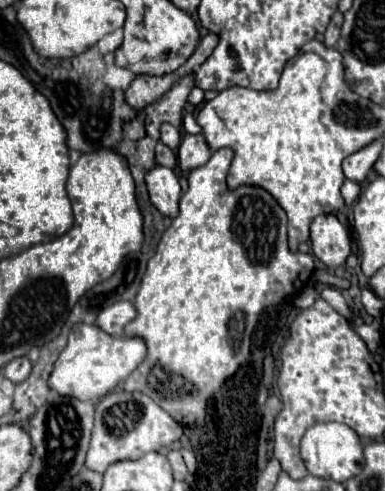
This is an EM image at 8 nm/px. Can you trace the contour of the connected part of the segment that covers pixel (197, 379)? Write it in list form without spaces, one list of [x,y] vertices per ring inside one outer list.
[[[219,149],[213,153],[213,157],[193,169],[187,177],[189,181],[189,191],[183,193],[181,201],[179,201],[179,215],[171,221],[171,227],[163,233],[159,245],[157,245],[157,251],[155,255],[149,259],[147,263],[147,271],[145,271],[145,277],[141,281],[141,289],[135,297],[135,309],[137,309],[137,317],[125,327],[125,335],[137,335],[141,339],[145,339],[147,343],[147,357],[145,361],[127,377],[125,381],[125,389],[127,391],[141,391],[145,395],[149,395],[157,405],[161,405],[175,421],[179,423],[205,423],[207,421],[207,401],[209,397],[223,385],[223,381],[227,377],[231,377],[239,365],[243,365],[249,357],[249,349],[251,349],[251,333],[259,321],[259,313],[269,307],[269,305],[277,305],[281,303],[283,299],[291,297],[293,293],[301,291],[309,277],[313,275],[313,269],[315,269],[315,263],[313,263],[313,257],[311,255],[305,255],[305,253],[299,253],[299,251],[291,251],[289,245],[287,245],[287,213],[283,211],[283,207],[275,201],[275,197],[261,189],[261,187],[253,187],[253,185],[241,185],[237,187],[235,191],[231,191],[227,187],[227,169],[229,169],[229,163],[233,161],[233,151],[231,149]]]

